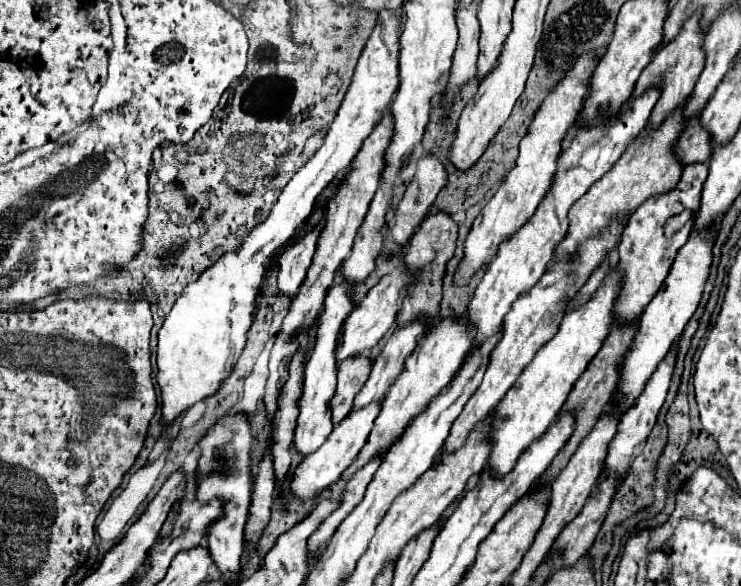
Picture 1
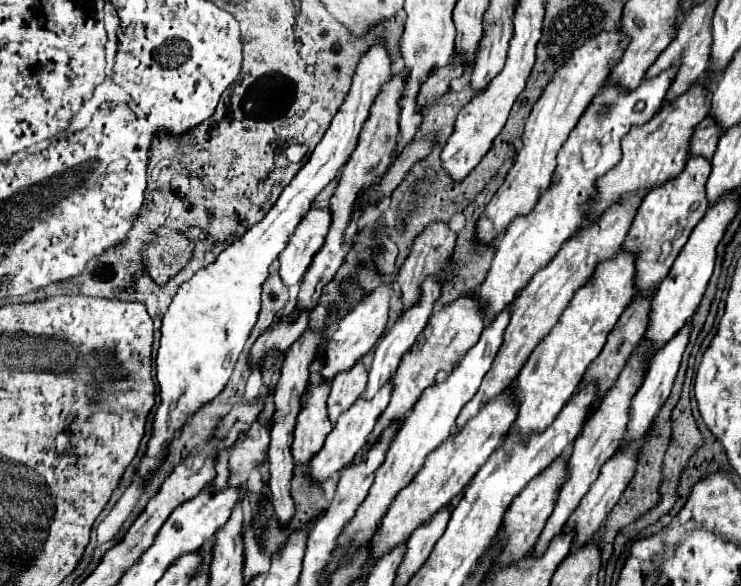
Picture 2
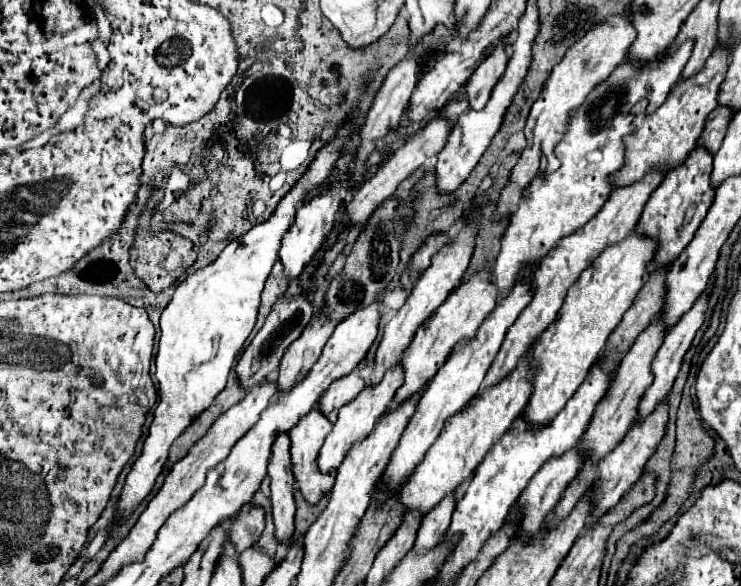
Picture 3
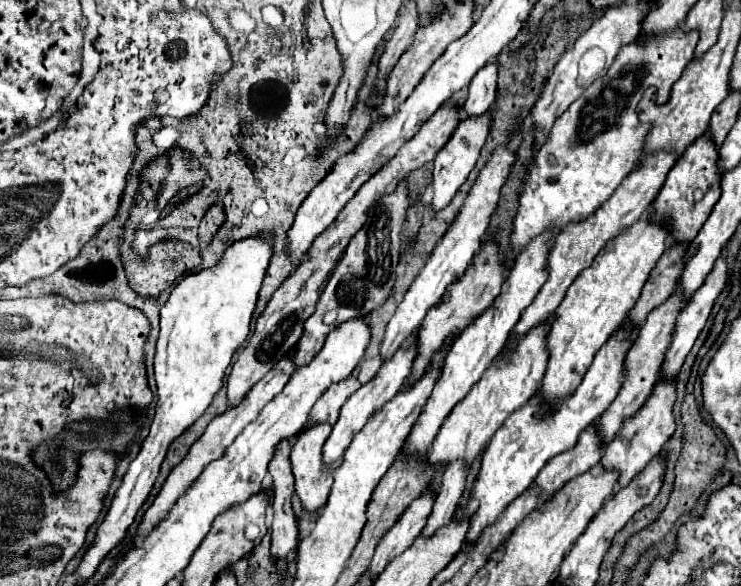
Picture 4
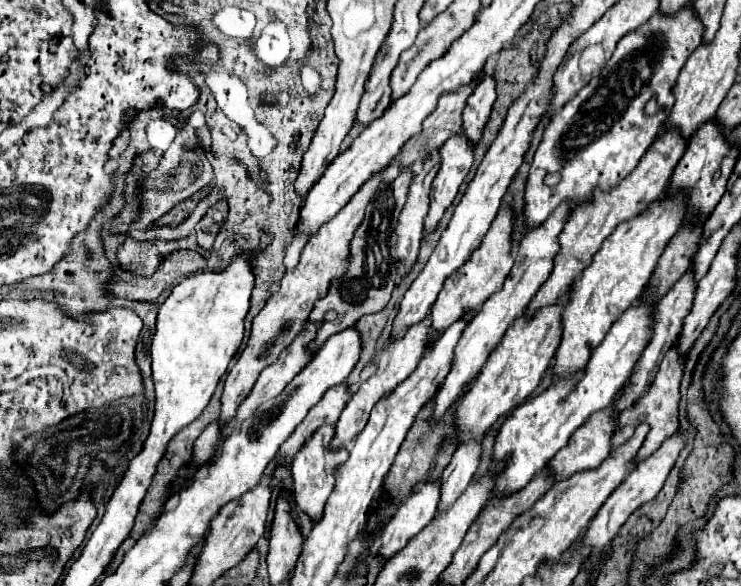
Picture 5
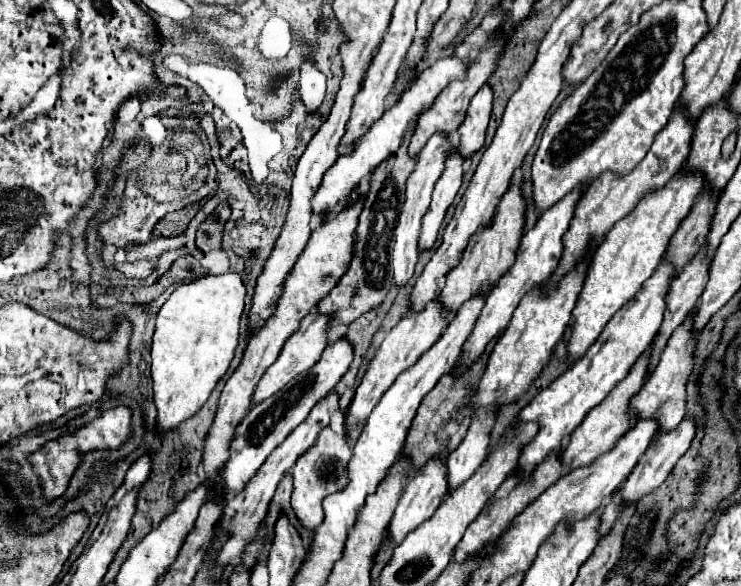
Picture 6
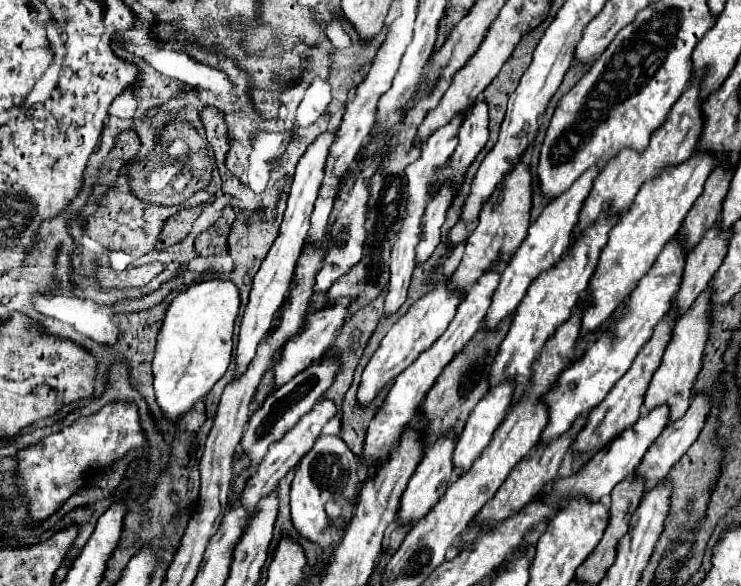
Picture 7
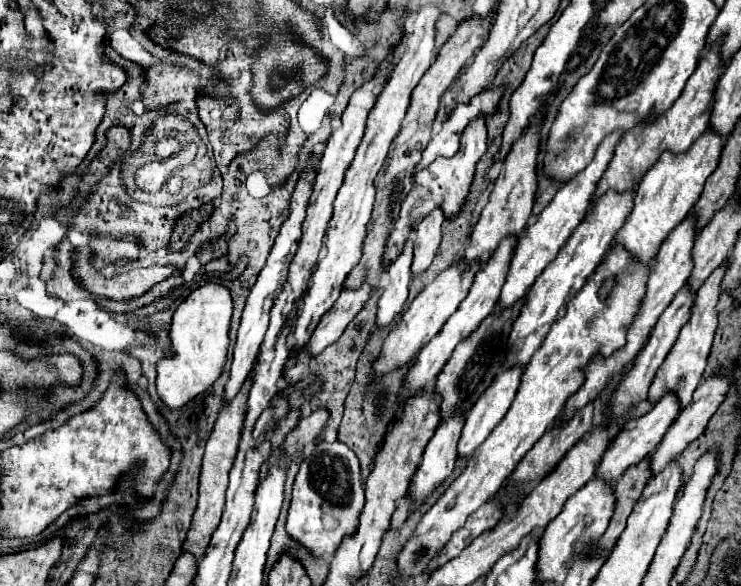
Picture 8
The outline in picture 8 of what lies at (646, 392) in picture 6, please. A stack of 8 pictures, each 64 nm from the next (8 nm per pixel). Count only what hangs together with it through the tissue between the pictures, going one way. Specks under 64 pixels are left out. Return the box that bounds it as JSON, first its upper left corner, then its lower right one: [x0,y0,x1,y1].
[648,264,724,410]

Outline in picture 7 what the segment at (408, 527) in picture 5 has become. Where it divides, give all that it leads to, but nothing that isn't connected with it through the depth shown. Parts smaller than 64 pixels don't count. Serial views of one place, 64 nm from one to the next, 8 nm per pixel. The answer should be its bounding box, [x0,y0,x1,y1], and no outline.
[398,436,454,526]

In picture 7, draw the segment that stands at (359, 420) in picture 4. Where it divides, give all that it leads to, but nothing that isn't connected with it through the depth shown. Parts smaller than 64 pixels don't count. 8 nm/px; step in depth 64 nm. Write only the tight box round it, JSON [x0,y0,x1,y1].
[358,284,460,408]

